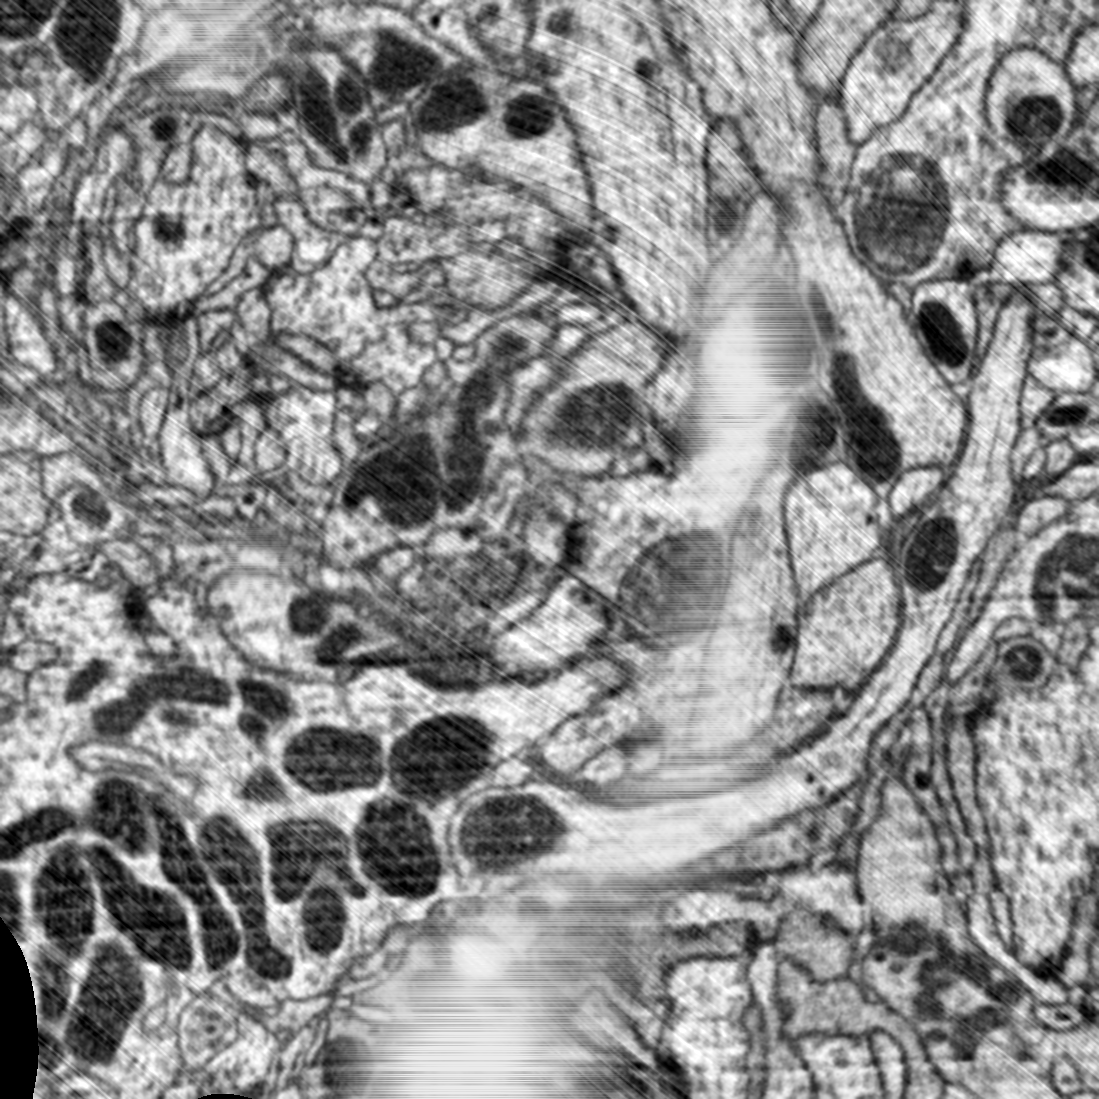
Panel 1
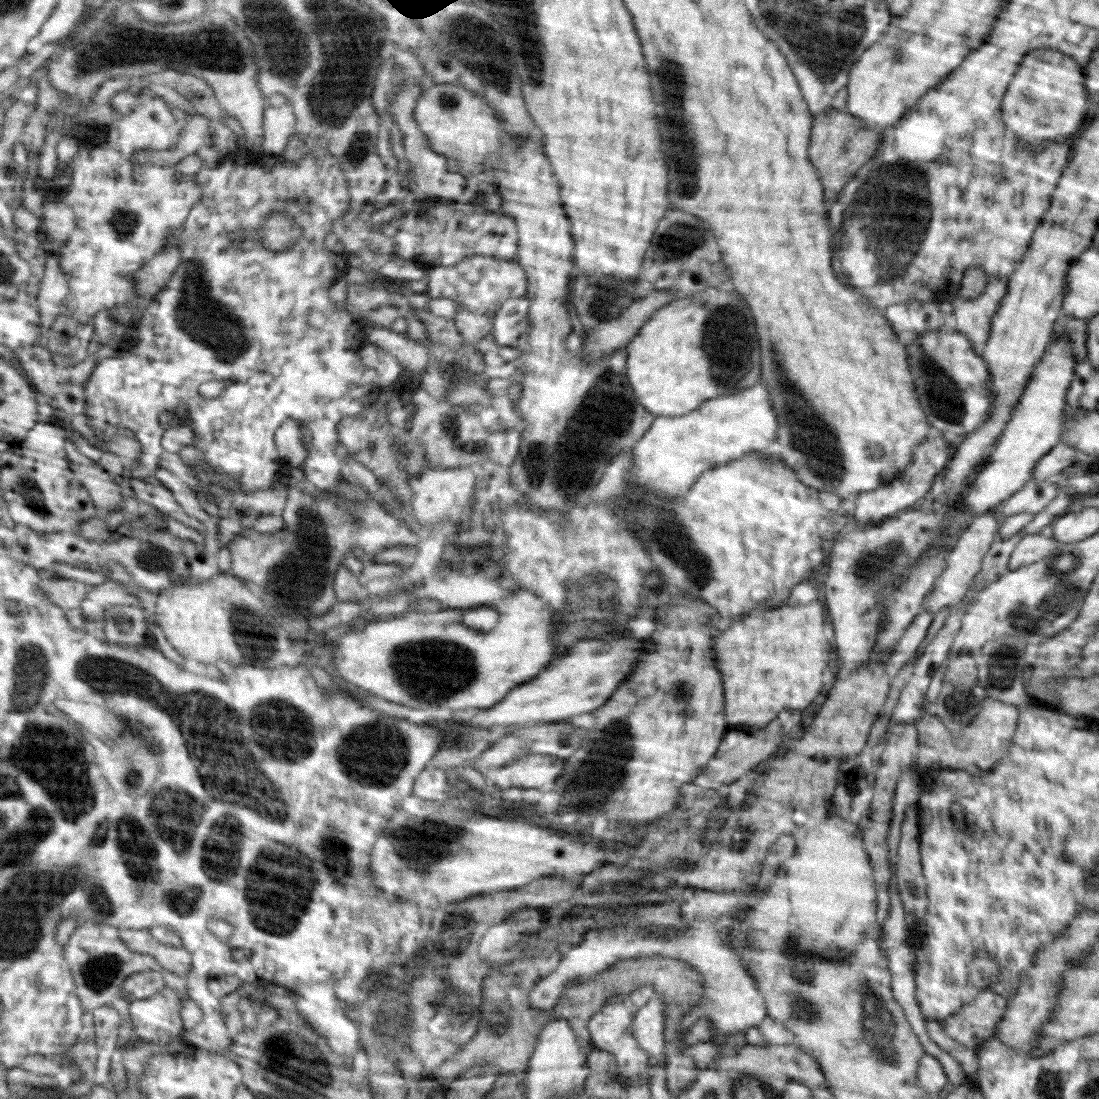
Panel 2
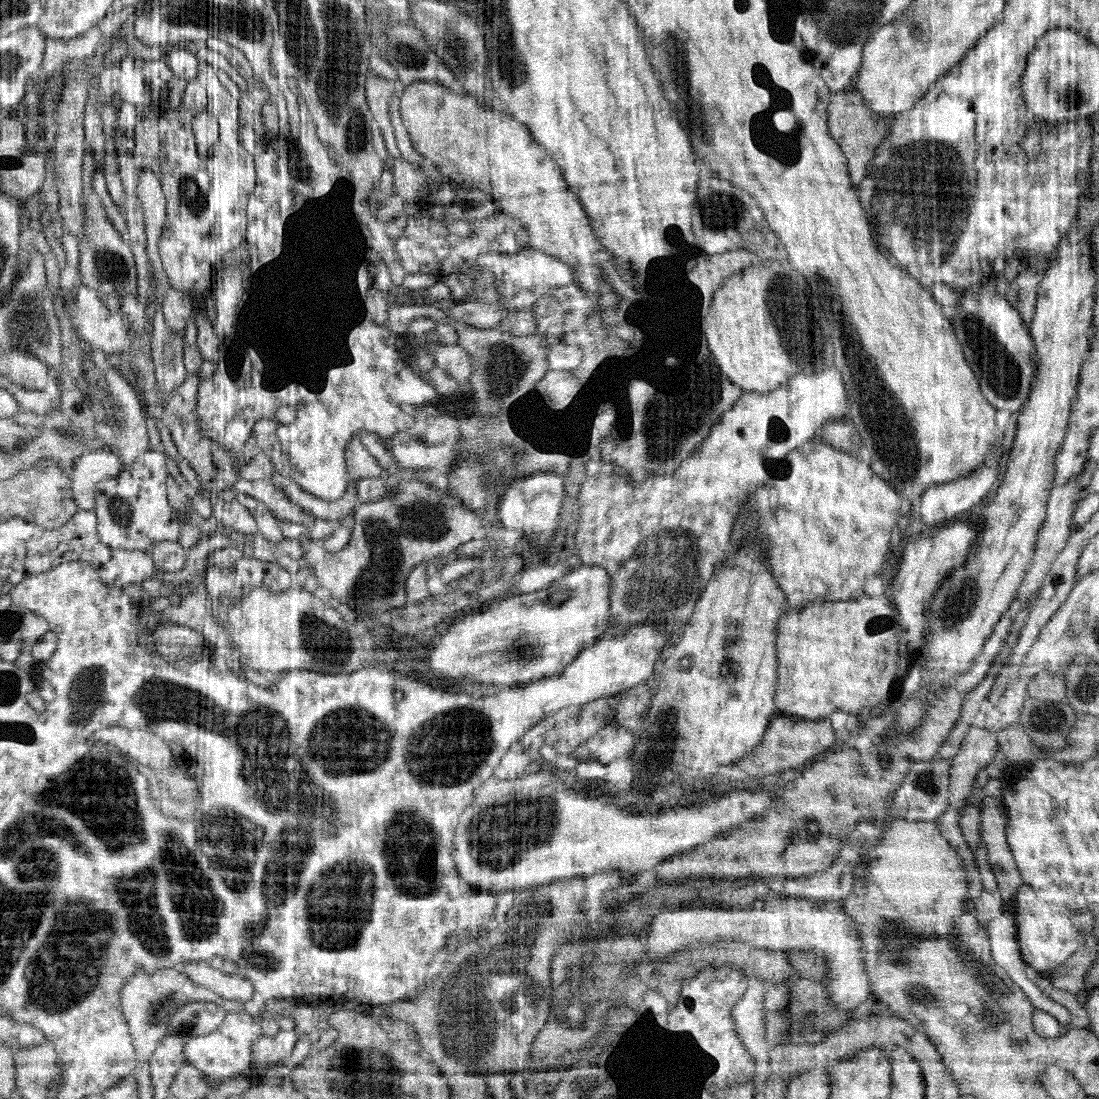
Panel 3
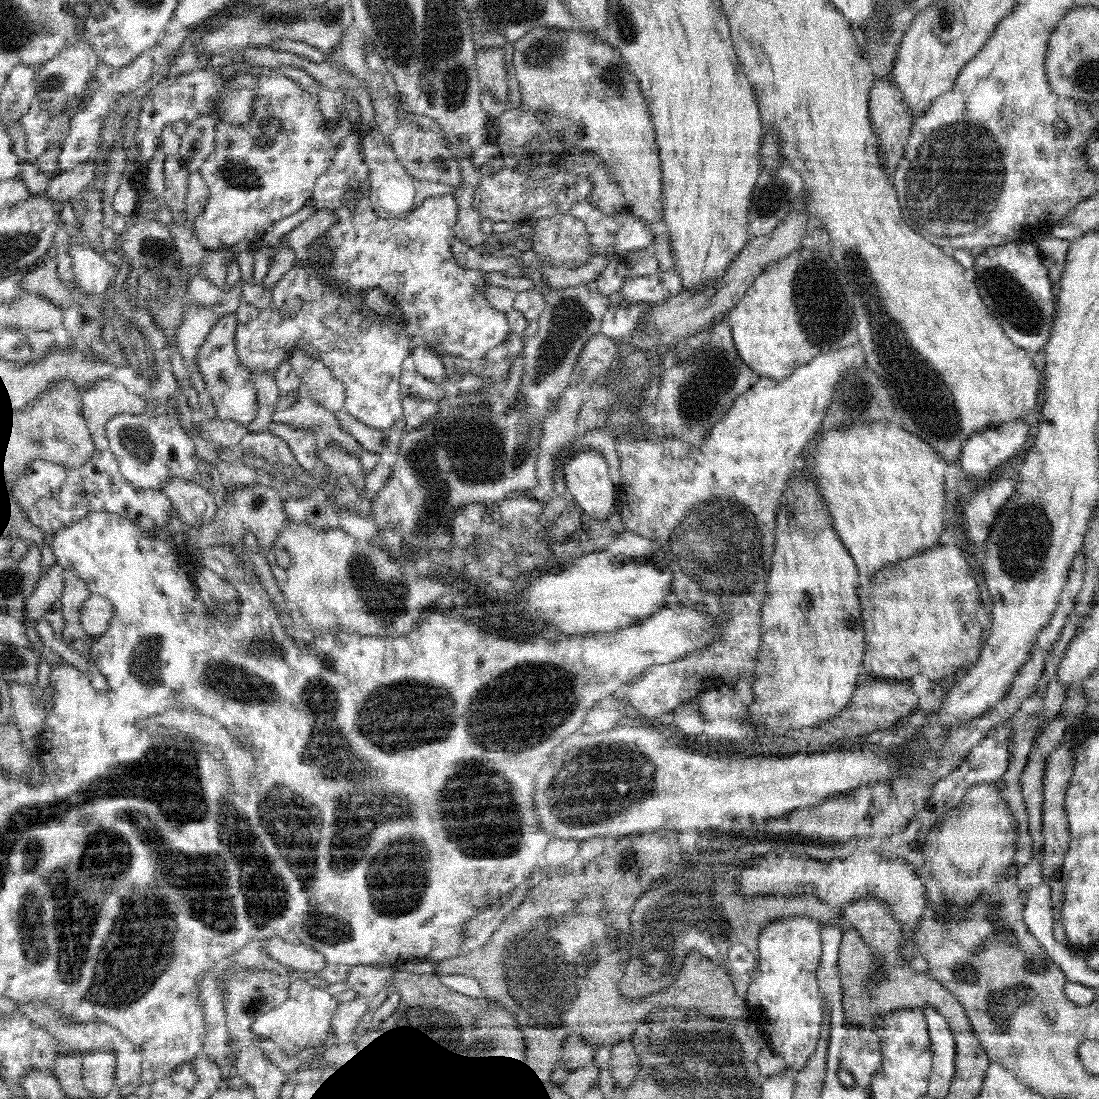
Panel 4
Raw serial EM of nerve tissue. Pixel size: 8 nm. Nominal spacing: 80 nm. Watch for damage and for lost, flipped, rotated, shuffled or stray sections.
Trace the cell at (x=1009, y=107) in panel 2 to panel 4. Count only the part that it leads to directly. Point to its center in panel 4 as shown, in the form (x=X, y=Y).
(x=1093, y=61)

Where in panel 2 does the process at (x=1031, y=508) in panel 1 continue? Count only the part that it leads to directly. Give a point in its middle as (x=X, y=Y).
(x=1032, y=549)

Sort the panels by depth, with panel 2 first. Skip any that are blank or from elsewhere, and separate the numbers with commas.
2, 3, 4, 1

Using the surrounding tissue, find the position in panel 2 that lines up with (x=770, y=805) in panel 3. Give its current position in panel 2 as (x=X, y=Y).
(x=710, y=817)

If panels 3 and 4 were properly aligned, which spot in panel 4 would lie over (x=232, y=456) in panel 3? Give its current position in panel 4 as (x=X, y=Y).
(x=265, y=387)

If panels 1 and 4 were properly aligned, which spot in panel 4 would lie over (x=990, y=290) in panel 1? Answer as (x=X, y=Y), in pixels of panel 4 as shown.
(x=1057, y=250)

